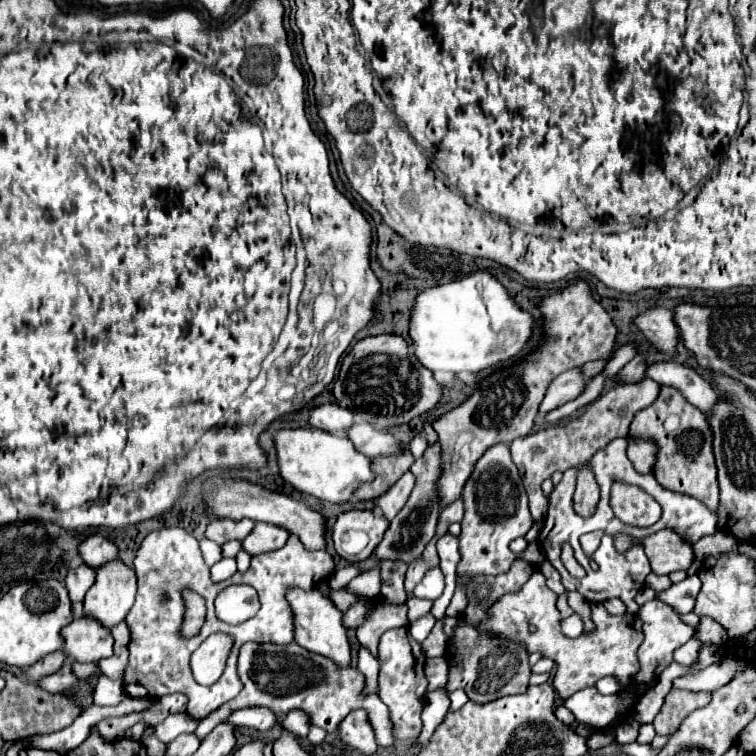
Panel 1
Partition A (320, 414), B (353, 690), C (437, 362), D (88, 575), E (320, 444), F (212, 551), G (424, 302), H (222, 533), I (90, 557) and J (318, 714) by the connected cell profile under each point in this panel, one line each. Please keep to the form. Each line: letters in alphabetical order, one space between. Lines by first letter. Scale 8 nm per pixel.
A
B J
C G
D
E
F
H
I

